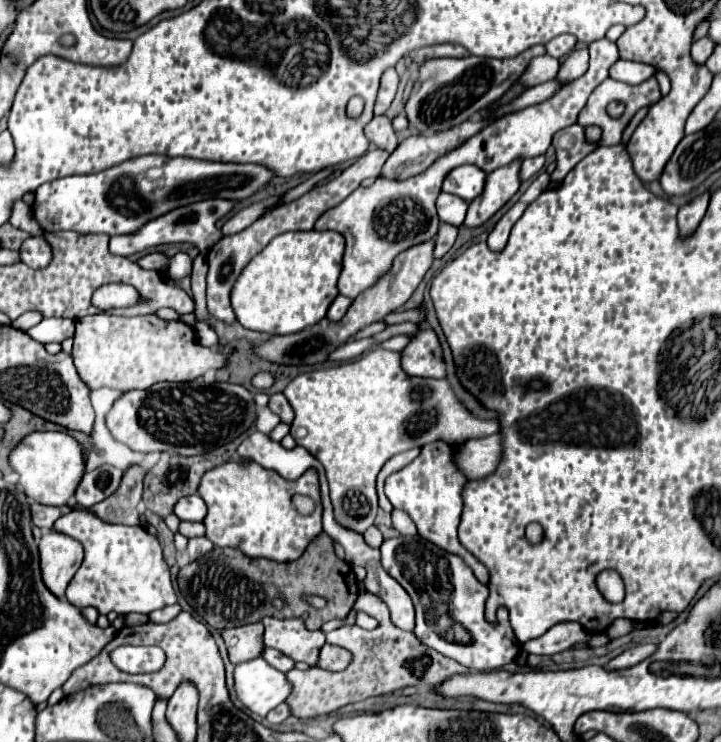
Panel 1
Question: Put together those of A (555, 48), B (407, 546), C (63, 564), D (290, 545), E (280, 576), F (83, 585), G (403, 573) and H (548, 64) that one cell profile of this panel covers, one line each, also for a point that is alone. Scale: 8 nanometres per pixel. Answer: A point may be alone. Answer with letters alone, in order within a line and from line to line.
A
B G
C
D
E
F
H

